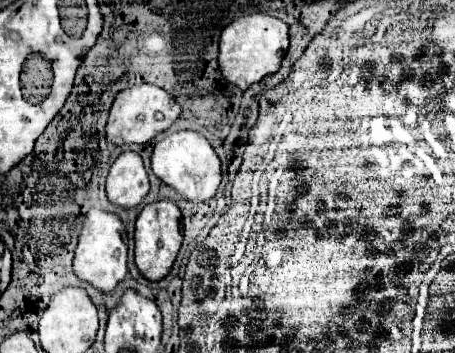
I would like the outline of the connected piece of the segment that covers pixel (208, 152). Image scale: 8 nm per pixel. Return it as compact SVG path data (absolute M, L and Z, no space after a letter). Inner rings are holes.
M180 130L168 134L164 140L154 144L152 152L152 170L154 174L174 186L184 198L194 202L204 202L212 198L220 184L220 158L214 152L214 146L196 130Z

